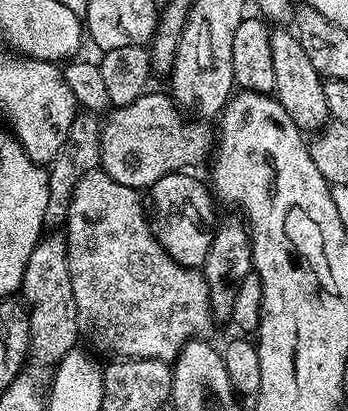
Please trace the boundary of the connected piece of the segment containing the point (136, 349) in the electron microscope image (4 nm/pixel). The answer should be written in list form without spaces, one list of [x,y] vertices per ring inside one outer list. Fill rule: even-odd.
[[[103,171],[87,173],[78,187],[74,187],[66,222],[66,244],[78,327],[81,338],[85,342],[88,340],[93,350],[112,353],[108,355],[113,358],[129,361],[158,359],[172,363],[186,342],[203,338],[204,332],[214,325],[210,295],[203,272],[179,265],[158,243],[155,232],[150,228],[145,202],[143,205],[140,197],[137,190],[114,183],[114,179]]]

